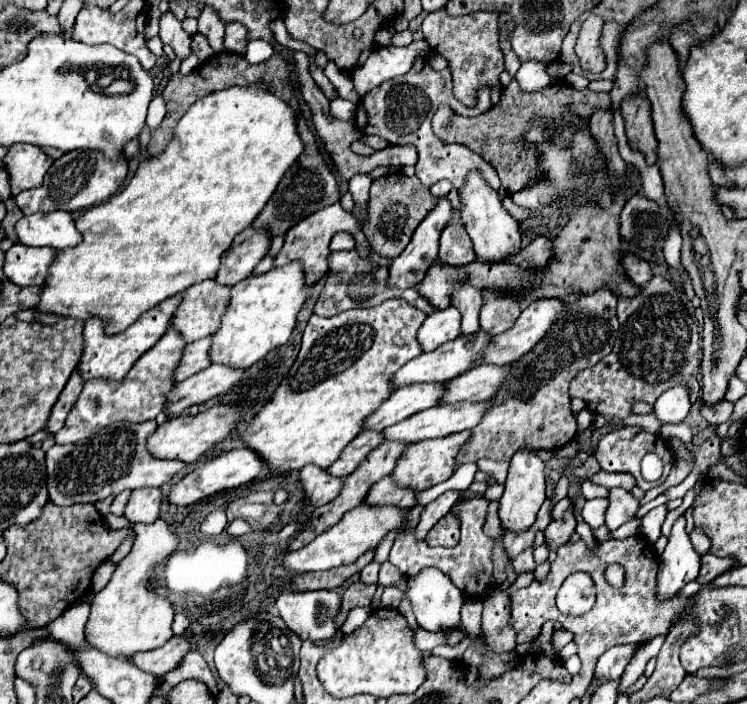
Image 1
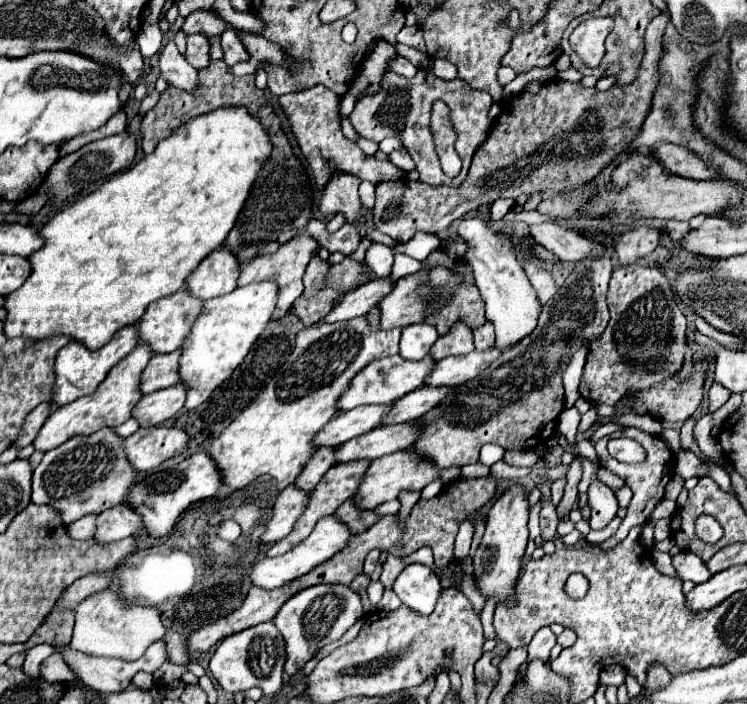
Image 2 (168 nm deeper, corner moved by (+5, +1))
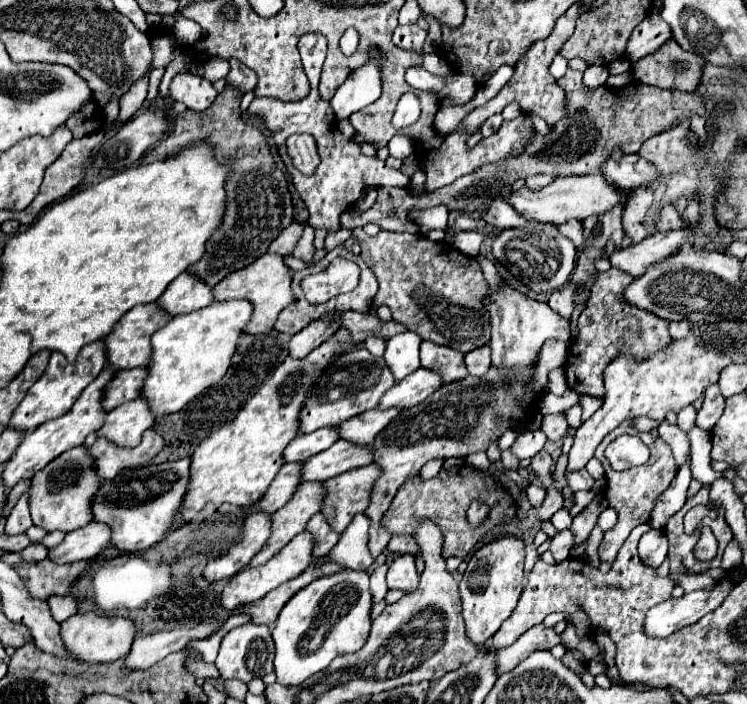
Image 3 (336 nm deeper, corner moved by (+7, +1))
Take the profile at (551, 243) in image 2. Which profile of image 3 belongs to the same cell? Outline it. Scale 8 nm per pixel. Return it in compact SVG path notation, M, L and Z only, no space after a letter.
M496 197L488 209L486 209L486 215L482 217L486 219L488 225L494 225L498 229L504 229L504 227L518 227L518 225L524 225L528 223L526 219L520 219L520 215L516 215L512 211L512 207L508 207L506 201L502 201L500 197Z

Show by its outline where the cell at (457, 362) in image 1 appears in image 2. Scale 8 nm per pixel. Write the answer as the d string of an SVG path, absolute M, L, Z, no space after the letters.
M400 355L394 357L386 357L380 361L374 361L370 365L366 365L350 383L350 387L346 389L346 395L342 395L342 399L338 401L338 407L342 407L342 411L354 409L358 405L382 405L382 403L392 403L396 399L400 399L402 395L418 389L424 385L426 377L432 373L436 365L436 359L426 355L422 361L408 361Z

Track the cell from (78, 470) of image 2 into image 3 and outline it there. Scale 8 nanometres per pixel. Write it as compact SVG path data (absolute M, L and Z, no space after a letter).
M80 445L76 449L64 451L42 471L38 471L32 483L36 483L36 491L32 491L30 511L36 527L42 527L48 533L70 533L92 521L92 511L88 511L88 503L92 503L92 495L100 489L100 483L96 479L96 473L92 471L92 457L86 453L86 447Z

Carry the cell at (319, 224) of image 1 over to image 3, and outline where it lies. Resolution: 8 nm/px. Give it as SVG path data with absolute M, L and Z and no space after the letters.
M268 253L262 255L260 259L256 259L256 263L228 275L228 279L222 279L214 289L214 301L228 301L228 299L246 299L252 303L252 317L250 321L244 325L242 333L250 333L250 335L260 335L260 333L268 333L276 319L278 313L292 303L292 289L290 289L290 281L292 281L292 271L286 267L284 257L276 255L276 253Z

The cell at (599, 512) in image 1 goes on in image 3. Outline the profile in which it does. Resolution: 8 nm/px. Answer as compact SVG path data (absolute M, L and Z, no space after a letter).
M560 509L560 511L556 511L554 515L552 515L552 525L556 527L556 531L562 531L562 529L570 529L570 525L572 525L572 517L570 517L570 513L566 511L566 509Z

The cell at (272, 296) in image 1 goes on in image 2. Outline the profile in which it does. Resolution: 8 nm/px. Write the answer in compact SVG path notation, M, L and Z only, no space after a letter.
M260 281L236 287L232 293L208 299L204 303L202 315L196 319L186 343L182 345L180 375L182 383L188 385L184 405L187 410L196 409L200 403L204 403L210 397L210 393L224 379L228 379L234 373L234 369L244 361L256 339L262 335L264 327L272 321L272 313L278 301L276 293L278 293L276 283Z

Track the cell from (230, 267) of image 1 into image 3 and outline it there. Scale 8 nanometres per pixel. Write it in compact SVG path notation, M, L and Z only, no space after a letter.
M188 273L178 275L178 279L172 285L168 285L168 289L156 301L156 305L172 317L204 309L210 303L212 289L200 287L200 283L192 283L192 279L188 279Z

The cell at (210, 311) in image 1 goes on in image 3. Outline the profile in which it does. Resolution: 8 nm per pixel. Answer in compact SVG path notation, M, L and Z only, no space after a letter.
M156 303L136 305L134 309L130 309L112 327L112 331L102 339L104 341L104 349L106 349L106 365L112 367L114 371L144 367L148 363L148 355L152 353L150 351L150 337L152 337L152 333L158 331L160 327L164 327L168 321L170 321L170 317L164 315L164 311L160 311Z

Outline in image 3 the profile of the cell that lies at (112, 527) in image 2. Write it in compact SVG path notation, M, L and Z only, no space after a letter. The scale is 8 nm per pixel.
M90 521L86 527L68 533L62 543L48 549L48 559L58 565L92 559L108 545L108 535L108 527Z

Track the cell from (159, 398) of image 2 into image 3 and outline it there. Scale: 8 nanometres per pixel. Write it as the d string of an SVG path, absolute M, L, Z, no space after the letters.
M134 399L110 411L96 435L106 437L118 447L136 447L140 443L140 435L150 429L154 421L156 419L148 411L144 399Z

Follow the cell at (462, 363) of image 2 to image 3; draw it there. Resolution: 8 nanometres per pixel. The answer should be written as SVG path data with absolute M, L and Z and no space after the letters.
M420 367L412 375L408 375L406 379L402 379L394 387L390 387L382 395L378 409L390 409L390 407L398 407L398 409L406 407L408 409L408 407L414 407L416 403L424 401L438 387L442 387L440 379L436 379L436 375L432 375L432 371L424 371Z

